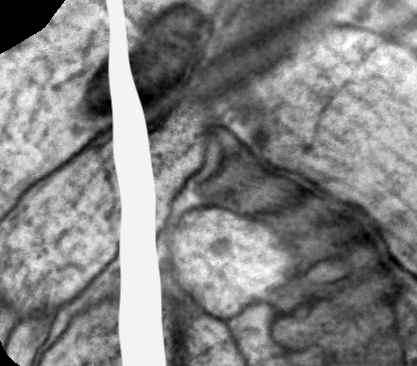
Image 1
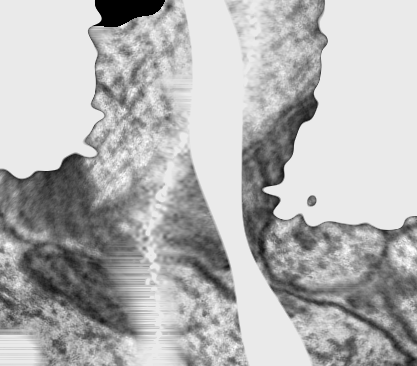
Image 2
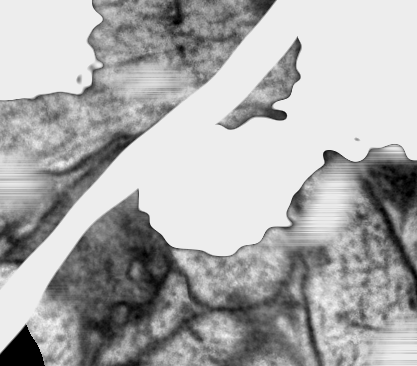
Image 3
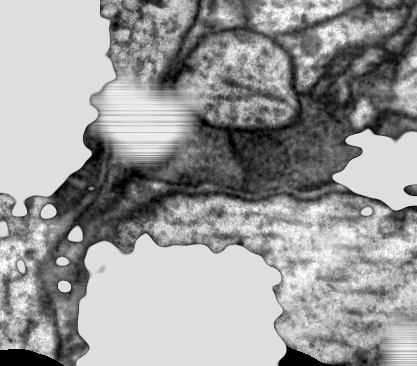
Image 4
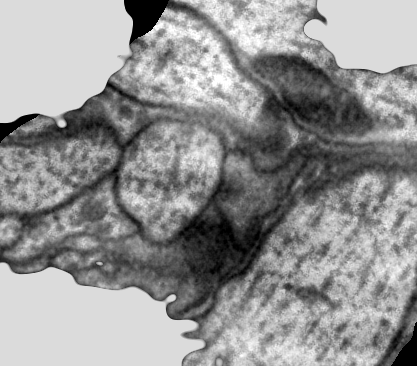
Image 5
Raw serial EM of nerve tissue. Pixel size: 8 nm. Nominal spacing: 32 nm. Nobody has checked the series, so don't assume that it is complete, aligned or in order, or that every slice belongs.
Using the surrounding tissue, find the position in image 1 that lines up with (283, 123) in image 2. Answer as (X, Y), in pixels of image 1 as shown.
(344, 211)

